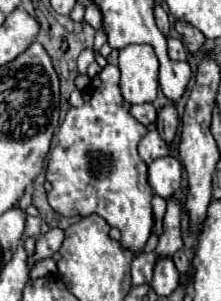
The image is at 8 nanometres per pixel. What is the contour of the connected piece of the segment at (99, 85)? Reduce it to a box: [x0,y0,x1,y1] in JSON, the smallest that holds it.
[47,65,153,255]

